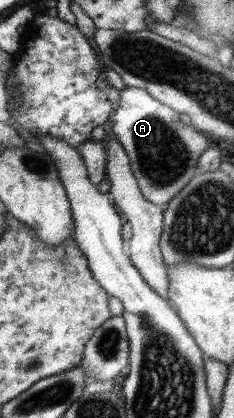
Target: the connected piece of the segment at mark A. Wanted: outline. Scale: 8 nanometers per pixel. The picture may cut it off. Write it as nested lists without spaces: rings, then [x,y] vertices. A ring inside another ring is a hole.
[[[124,86],[118,91],[118,108],[109,120],[111,138],[118,142],[127,155],[132,175],[135,177],[138,189],[146,201],[164,207],[182,186],[185,186],[197,173],[197,159],[206,149],[206,137],[192,125],[186,125],[178,119],[179,113],[172,108],[155,101],[146,90]]]

